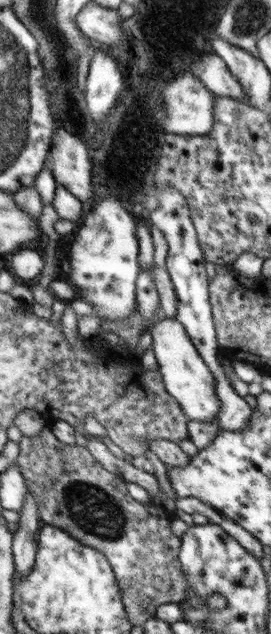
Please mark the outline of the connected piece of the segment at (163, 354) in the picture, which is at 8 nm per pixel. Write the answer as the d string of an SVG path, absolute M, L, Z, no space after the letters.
M174 318L162 319L151 328L151 334L152 350L159 364L159 373L162 375L165 389L181 406L187 420L212 421L218 424L221 402L216 396L215 378L188 338L184 325Z

